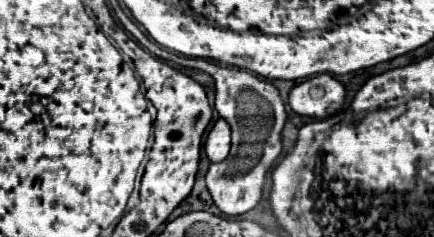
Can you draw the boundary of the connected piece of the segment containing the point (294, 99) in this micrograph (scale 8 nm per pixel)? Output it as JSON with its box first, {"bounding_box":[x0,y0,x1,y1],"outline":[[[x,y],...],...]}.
{"bounding_box":[289,74,347,118],"outline":[[[319,74],[295,86],[289,94],[289,104],[297,114],[311,118],[329,118],[343,110],[347,90],[329,74]]]}

